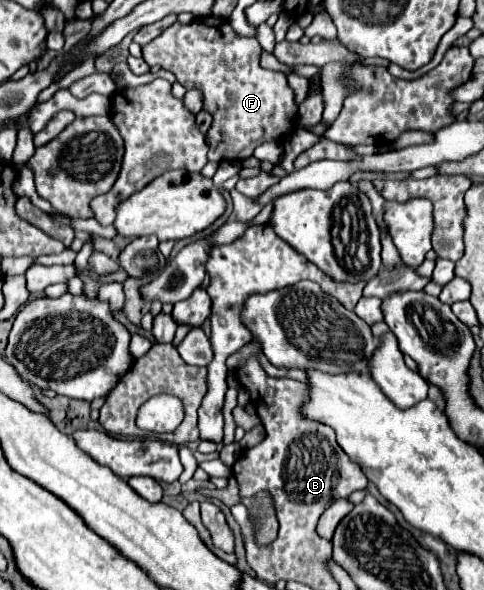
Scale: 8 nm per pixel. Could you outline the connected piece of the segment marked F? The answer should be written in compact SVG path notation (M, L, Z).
M203 17L195 19L189 25L181 25L179 21L165 29L157 39L153 39L147 47L143 47L143 59L149 67L159 65L171 73L175 73L177 81L187 87L199 87L205 95L203 109L213 115L213 127L206 133L209 143L209 161L221 163L221 161L237 161L251 157L255 147L265 141L277 141L283 143L295 129L295 117L297 117L297 105L293 89L287 85L287 77L277 71L263 69L259 65L259 53L261 45L251 37L239 37L229 21L217 19L217 17Z

